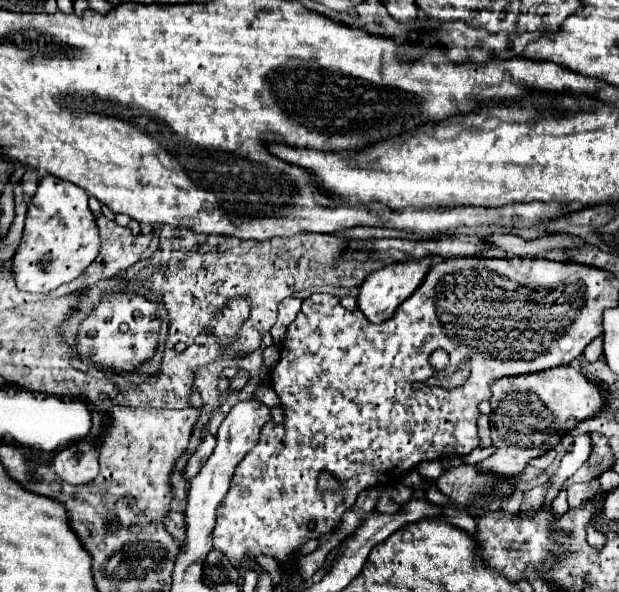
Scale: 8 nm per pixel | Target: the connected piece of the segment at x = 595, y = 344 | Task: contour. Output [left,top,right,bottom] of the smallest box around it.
[583,335,603,361]

